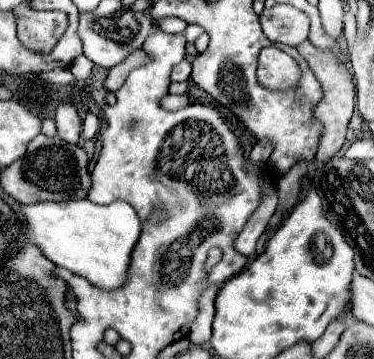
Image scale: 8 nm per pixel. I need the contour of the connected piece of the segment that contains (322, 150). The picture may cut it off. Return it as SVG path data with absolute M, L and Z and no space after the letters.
M304 41L296 47L300 51L300 55L308 61L310 69L314 71L316 79L320 81L322 85L322 91L324 91L324 97L322 101L314 107L314 117L316 121L320 121L324 133L320 137L320 145L318 145L318 153L316 153L316 159L320 161L326 161L328 157L334 157L342 145L344 145L344 137L346 137L346 129L348 129L348 121L352 117L352 111L354 111L354 97L356 97L356 85L354 85L354 79L346 67L344 61L340 61L338 53L336 51L328 51L328 49L320 49L320 47L314 47L310 41Z

